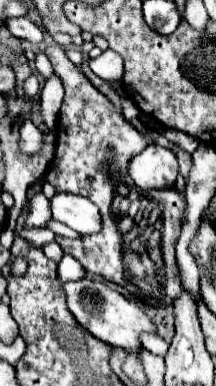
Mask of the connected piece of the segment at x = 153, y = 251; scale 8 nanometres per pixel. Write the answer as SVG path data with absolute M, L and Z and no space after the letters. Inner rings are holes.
M61 46L47 48L45 54L51 60L53 70L61 78L63 88L65 88L63 106L61 106L59 120L57 120L57 150L55 150L53 162L49 164L47 180L51 186L55 186L55 192L67 192L67 194L77 194L77 196L89 198L91 202L95 202L99 206L101 216L103 216L103 230L99 234L81 236L77 240L55 236L55 242L63 248L65 254L75 256L87 268L87 272L103 276L109 282L121 284L123 288L127 288L131 294L135 294L139 300L143 300L149 306L165 308L169 304L173 304L175 296L181 294L181 286L175 278L173 264L175 264L175 242L179 238L181 216L185 210L185 196L179 194L177 190L139 190L131 182L127 168L129 168L131 158L141 152L141 136L143 134L131 122L127 122L125 116L115 110L111 100L105 98L85 78L85 74L65 56L65 50ZM127 228L139 228L137 236L135 236L135 230L133 230L133 236L129 236ZM135 248L145 250L147 258L143 260L139 250L135 256Z

